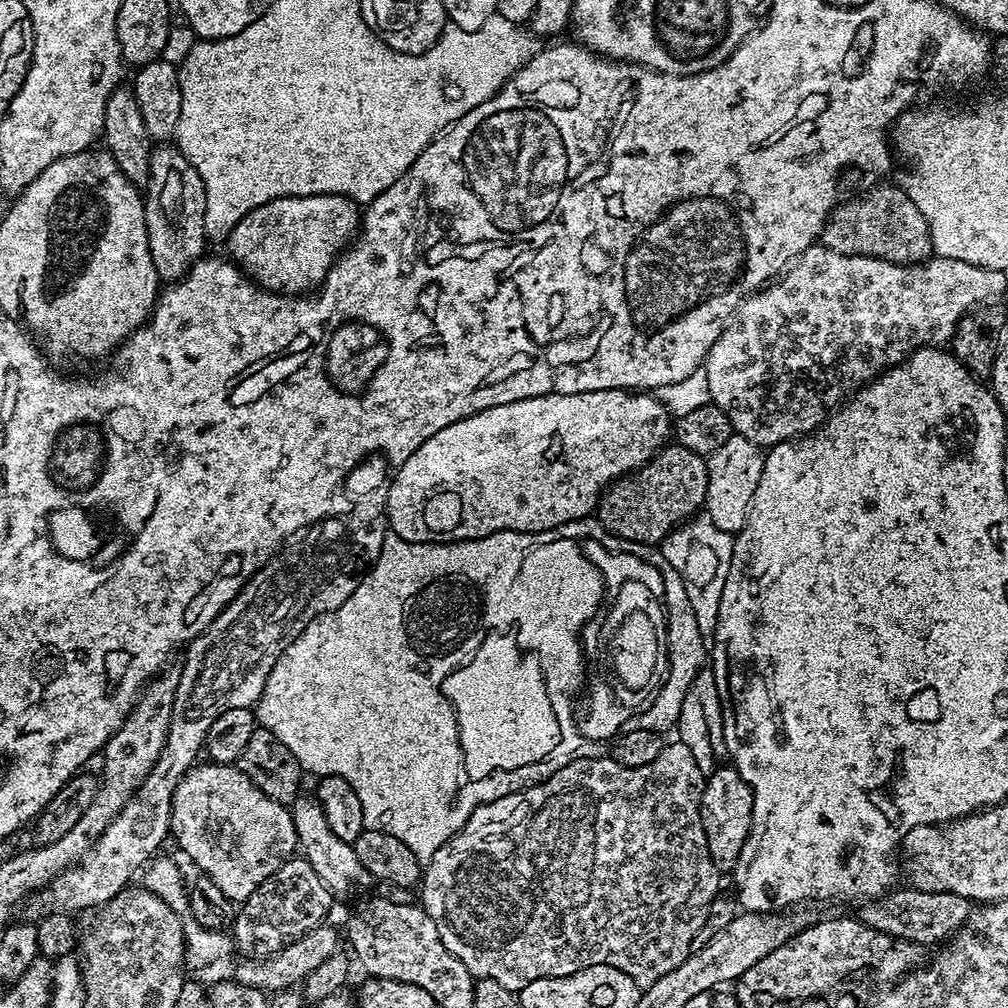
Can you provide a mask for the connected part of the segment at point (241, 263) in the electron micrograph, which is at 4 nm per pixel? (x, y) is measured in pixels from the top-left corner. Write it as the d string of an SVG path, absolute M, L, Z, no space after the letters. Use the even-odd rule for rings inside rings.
M318 194L317 196L283 196L282 198L274 198L270 202L258 206L254 210L250 210L250 214L246 214L246 218L242 218L242 222L238 222L238 226L234 226L234 230L226 237L226 245L228 244L229 252L227 252L227 255L231 257L236 267L239 268L245 276L255 280L260 287L268 292L280 292L284 296L308 294L313 290L319 289L321 285L323 285L326 274L332 269L332 265L336 262L336 257L351 245L361 223L361 209L358 207L355 200L349 200L346 196Z

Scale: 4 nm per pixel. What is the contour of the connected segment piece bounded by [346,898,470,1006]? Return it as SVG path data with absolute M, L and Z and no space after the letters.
M379 898L368 899L361 899L356 905L361 904L351 909L346 930L348 940L369 977L400 980L403 984L418 986L440 1006L451 1002L452 996L448 992L456 992L470 984L468 971L461 968L460 960L454 958L450 950L446 950L427 911L424 913L415 903L395 905Z

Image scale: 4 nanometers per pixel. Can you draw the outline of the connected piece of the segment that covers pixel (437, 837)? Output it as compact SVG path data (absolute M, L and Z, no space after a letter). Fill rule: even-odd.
M593 515L575 519L574 522L564 523L563 526L552 528L550 531L541 532L537 537L531 532L495 532L480 539L458 540L454 543L415 544L402 539L401 536L388 534L376 560L361 575L354 594L350 594L350 598L346 598L346 602L342 602L342 606L338 606L333 612L314 617L306 626L306 630L302 630L302 634L298 634L298 638L294 638L294 642L290 642L290 646L286 646L286 650L274 662L274 666L266 678L266 686L254 705L259 727L265 728L270 734L274 734L274 738L278 738L278 742L282 742L282 746L286 746L290 750L290 754L294 754L294 758L300 763L300 767L305 773L313 772L313 777L316 778L322 776L346 778L346 782L350 782L354 794L358 794L358 802L362 802L362 818L365 829L385 832L398 838L398 842L405 844L417 860L428 861L468 821L470 814L476 808L474 802L478 802L478 798L473 794L454 800L456 806L448 806L450 804L448 802L450 790L446 794L442 788L442 782L440 782L442 778L446 778L448 768L444 764L440 764L438 758L420 758L420 748L408 748L408 742L404 736L406 730L402 730L406 726L404 718L422 718L443 698L444 672L448 672L448 668L452 668L452 664L456 664L456 660L465 663L467 659L464 657L464 652L470 652L471 648L478 648L484 641L485 635L480 632L480 612L488 612L488 608L492 608L493 616L496 617L500 614L503 598L508 591L509 584L515 577L519 561L527 548L536 543L545 545L549 542L573 539L596 540L602 545L607 545L610 534L602 527L600 520L597 520Z

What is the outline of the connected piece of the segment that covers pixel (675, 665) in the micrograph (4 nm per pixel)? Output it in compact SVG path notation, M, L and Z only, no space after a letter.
M656 552L651 555L651 564L662 576L663 594L666 599L668 650L670 664L665 673L664 684L659 690L658 698L655 699L655 706L652 709L653 731L666 734L673 731L677 718L682 708L682 700L686 694L693 689L693 682L697 678L703 664L705 667L708 658L708 646L705 637L698 630L698 622L694 619L692 604L689 602L689 595L686 594L685 583L674 566L667 562L664 556Z

